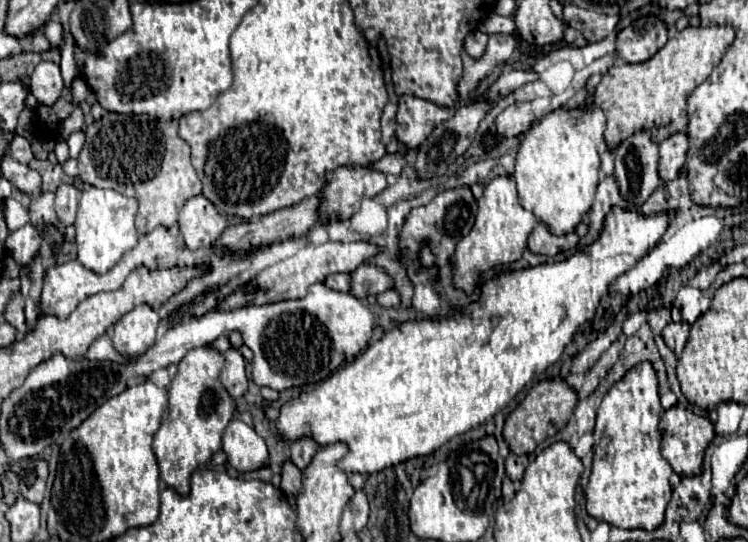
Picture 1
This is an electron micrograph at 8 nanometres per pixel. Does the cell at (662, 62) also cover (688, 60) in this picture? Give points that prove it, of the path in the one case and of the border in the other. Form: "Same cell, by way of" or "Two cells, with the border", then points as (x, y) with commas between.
Same cell, by way of (675, 72)

